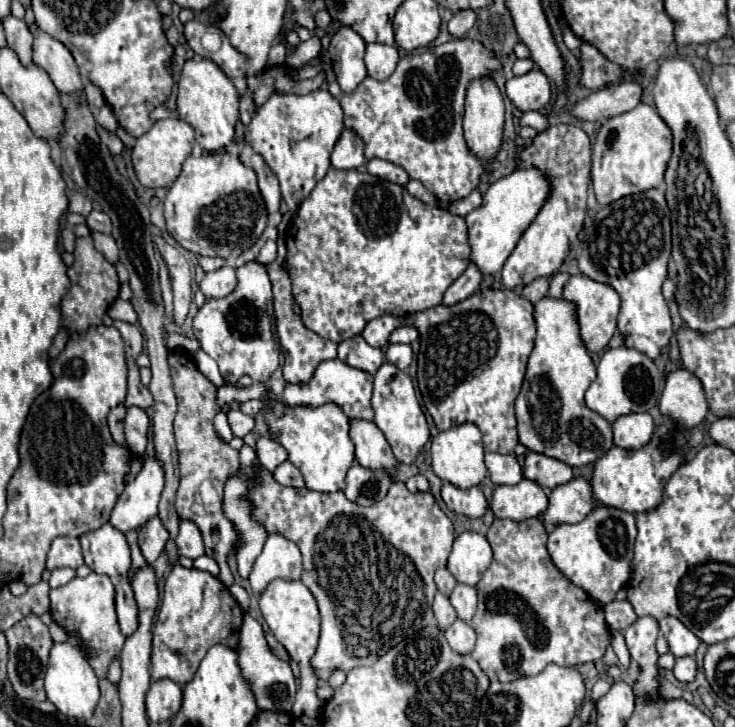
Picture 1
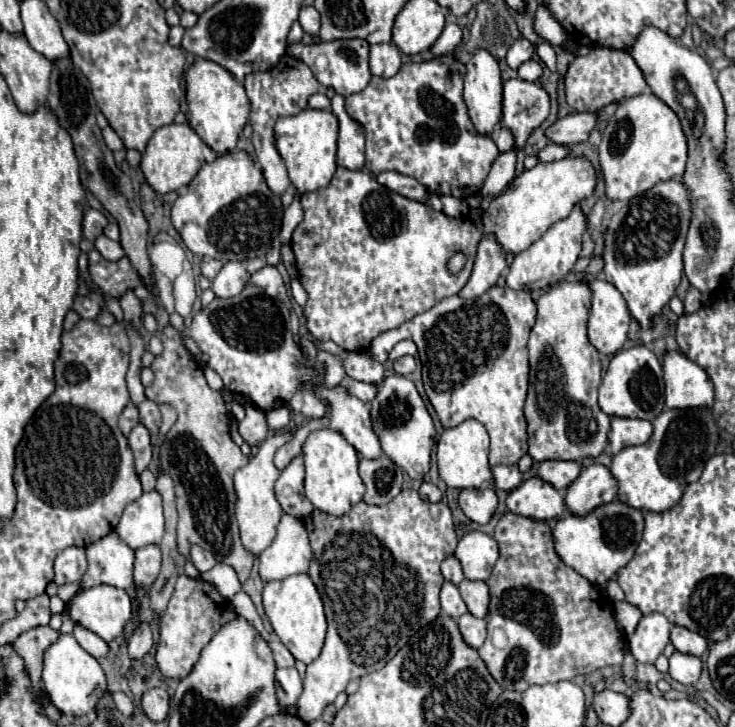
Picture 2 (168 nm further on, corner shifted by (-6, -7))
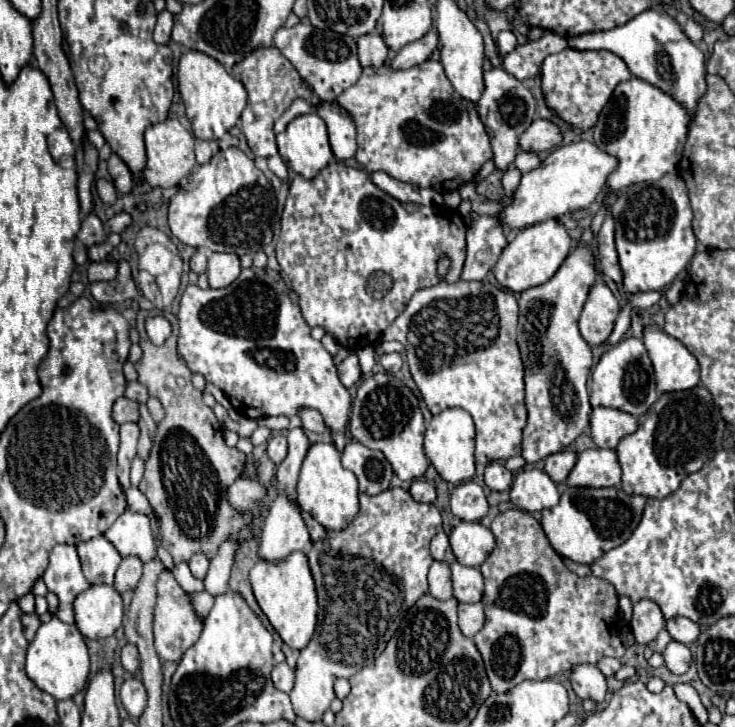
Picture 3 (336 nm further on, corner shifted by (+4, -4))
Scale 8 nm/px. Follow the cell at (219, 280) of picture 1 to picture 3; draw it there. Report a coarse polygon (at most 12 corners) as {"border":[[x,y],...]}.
{"border":[[237,254],[209,256],[211,288],[227,288],[241,272]]}

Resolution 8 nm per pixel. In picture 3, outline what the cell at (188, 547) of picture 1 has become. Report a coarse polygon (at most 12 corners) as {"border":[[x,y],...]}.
{"border":[[203,554],[189,560],[191,574],[199,580],[209,570],[209,560]]}

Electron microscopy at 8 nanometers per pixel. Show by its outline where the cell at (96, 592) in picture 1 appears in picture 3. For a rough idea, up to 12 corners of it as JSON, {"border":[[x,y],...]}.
{"border":[[93,584],[75,600],[85,638],[113,636],[123,600],[113,586]]}

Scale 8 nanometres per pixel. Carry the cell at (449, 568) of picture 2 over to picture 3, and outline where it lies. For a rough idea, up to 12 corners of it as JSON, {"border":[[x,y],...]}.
{"border":[[445,532],[431,540],[431,556],[451,564],[455,556]]}

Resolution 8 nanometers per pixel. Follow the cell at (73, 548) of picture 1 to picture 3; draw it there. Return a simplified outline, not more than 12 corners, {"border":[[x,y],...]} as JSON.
{"border":[[57,544],[43,574],[59,598],[57,618],[73,624],[73,600],[91,584],[75,546]]}

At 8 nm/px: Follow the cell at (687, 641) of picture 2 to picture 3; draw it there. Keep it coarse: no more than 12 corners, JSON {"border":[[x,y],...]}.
{"border":[[673,618],[667,632],[681,644],[693,644],[701,632],[689,618]]}

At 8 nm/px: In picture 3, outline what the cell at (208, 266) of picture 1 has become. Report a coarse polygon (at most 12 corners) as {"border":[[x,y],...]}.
{"border":[[195,252],[189,266],[195,274],[207,270],[207,254]]}

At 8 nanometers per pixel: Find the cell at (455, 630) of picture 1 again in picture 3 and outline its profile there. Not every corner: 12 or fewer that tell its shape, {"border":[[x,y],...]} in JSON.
{"border":[[483,602],[459,604],[459,628],[473,638],[485,624]]}

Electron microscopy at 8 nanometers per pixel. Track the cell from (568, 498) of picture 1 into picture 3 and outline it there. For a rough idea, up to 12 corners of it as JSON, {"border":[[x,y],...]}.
{"border":[[611,448],[579,454],[569,486],[609,488],[621,484]]}

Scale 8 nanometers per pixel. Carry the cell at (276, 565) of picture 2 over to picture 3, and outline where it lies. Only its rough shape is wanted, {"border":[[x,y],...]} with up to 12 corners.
{"border":[[279,494],[261,528],[259,556],[279,562],[305,550],[299,506]]}

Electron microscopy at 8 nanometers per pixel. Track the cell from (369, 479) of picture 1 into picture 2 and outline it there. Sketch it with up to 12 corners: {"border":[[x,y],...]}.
{"border":[[387,455],[361,459],[363,501],[385,505],[399,495],[403,471]]}

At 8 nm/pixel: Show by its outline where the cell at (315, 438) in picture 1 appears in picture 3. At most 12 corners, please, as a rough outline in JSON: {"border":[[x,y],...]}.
{"border":[[333,444],[303,460],[297,502],[327,530],[359,512],[359,486]]}

